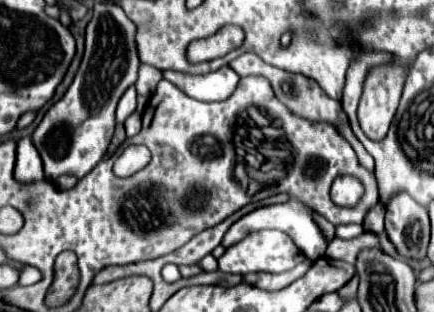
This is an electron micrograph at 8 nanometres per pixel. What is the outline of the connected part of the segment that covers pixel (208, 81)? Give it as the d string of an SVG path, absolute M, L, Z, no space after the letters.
M223 66L217 72L209 72L203 76L189 76L165 70L163 78L179 86L179 90L183 90L187 96L201 102L217 102L229 98L239 82L239 76L229 66Z

